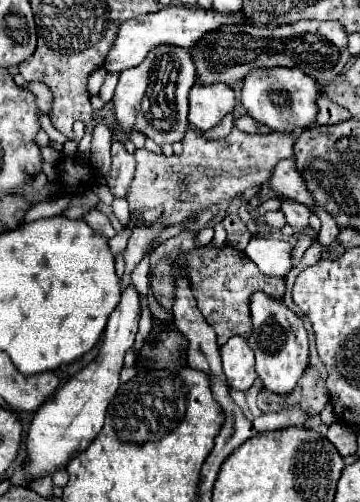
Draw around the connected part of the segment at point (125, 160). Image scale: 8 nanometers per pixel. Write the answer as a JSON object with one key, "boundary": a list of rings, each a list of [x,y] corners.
{"boundary":[[[112,137],[112,167],[110,173],[106,175],[106,185],[110,187],[114,197],[126,197],[128,185],[134,179],[134,153],[128,153],[124,143],[116,141],[116,137]]]}

